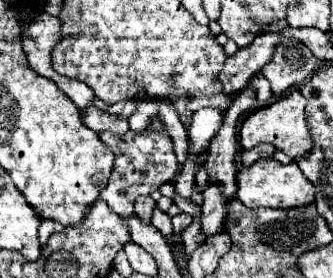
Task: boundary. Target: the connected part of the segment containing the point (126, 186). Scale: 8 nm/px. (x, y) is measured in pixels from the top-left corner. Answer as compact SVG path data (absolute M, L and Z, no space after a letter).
M147 130L141 133L127 131L125 135L99 135L99 139L111 147L115 153L113 173L109 185L101 191L101 199L111 207L111 211L121 215L133 215L133 203L139 195L149 195L157 191L163 183L169 183L179 169L173 143L167 133Z

